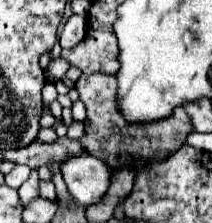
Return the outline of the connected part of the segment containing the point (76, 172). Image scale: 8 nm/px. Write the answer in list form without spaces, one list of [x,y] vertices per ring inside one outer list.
[[[89,153],[65,159],[61,163],[61,173],[73,199],[85,207],[99,203],[111,183],[109,167]]]

